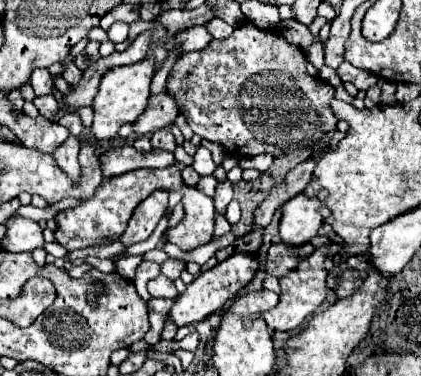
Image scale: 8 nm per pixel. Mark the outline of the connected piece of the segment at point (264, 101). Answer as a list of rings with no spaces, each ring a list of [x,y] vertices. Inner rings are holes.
[[[252,22],[238,24],[226,40],[212,40],[202,50],[182,54],[172,68],[168,92],[176,96],[180,112],[188,118],[194,134],[226,146],[234,156],[272,154],[278,158],[294,150],[306,150],[312,148],[314,142],[322,142],[322,138],[330,136],[338,122],[330,110],[334,88],[308,74],[304,52],[292,46],[280,32],[262,30]]]

